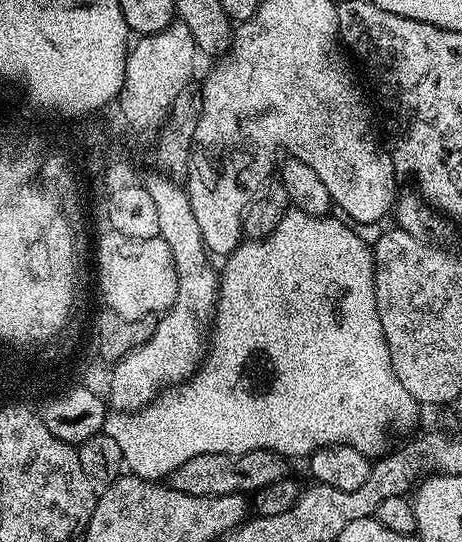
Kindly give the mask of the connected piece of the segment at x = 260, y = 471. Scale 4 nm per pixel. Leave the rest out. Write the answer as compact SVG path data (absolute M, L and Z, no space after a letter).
M271 448L262 450L250 450L249 452L211 452L210 454L198 454L182 462L178 470L174 470L166 477L169 488L178 490L182 494L194 494L195 496L221 496L222 494L255 494L261 488L270 486L285 479L289 475L289 461L273 452Z

